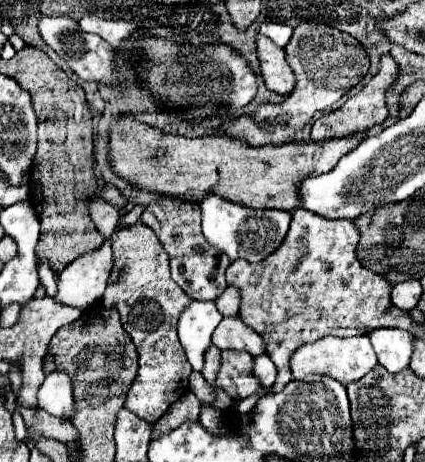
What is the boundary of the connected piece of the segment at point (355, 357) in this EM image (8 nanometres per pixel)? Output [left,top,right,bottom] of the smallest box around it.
[289,336,377,386]

